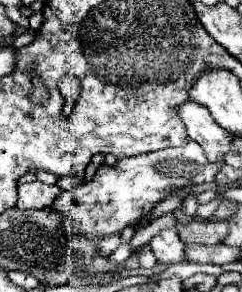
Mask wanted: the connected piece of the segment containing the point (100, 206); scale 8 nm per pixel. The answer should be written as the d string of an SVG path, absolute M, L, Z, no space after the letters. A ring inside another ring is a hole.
M189 139L185 145L175 149L125 157L111 167L101 165L89 183L63 191L53 207L67 219L65 229L71 237L83 235L91 239L105 239L109 235L121 233L129 225L135 225L145 213L149 213L173 191L187 185L213 183L221 167L223 163L207 161L199 143Z

